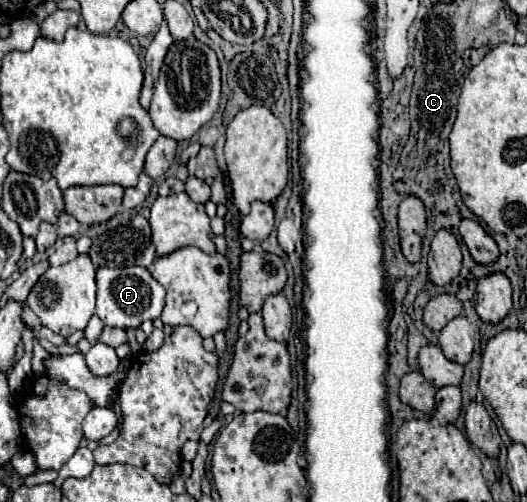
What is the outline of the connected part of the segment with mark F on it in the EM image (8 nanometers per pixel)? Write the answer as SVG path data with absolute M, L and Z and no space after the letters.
M100 268L96 274L98 298L96 314L106 326L114 328L138 328L144 320L156 320L164 308L166 290L152 278L146 268Z

